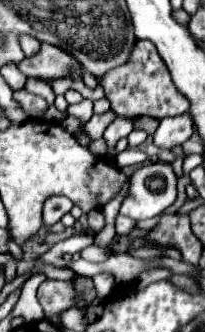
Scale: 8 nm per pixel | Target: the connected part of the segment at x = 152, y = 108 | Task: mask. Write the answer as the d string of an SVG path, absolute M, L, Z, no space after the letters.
M137 41L131 49L131 57L125 61L125 65L119 65L115 69L111 69L107 75L103 75L103 89L105 89L105 97L111 103L111 111L115 115L133 119L133 117L153 117L153 119L163 119L167 115L183 115L189 111L189 101L187 97L183 97L169 73L167 67L163 65L163 59L159 57L155 45L151 41Z

